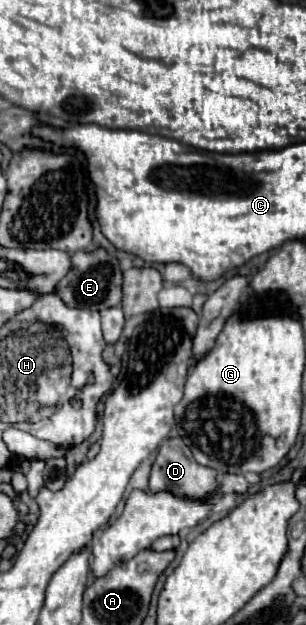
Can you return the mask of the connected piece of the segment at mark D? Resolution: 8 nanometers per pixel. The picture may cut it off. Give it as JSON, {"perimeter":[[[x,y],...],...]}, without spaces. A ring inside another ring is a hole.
{"perimeter":[[[170,438],[168,444],[160,446],[150,472],[150,492],[172,492],[178,498],[206,502],[212,494],[218,492],[218,486],[220,482],[216,470],[208,466],[200,466],[180,438]]]}

